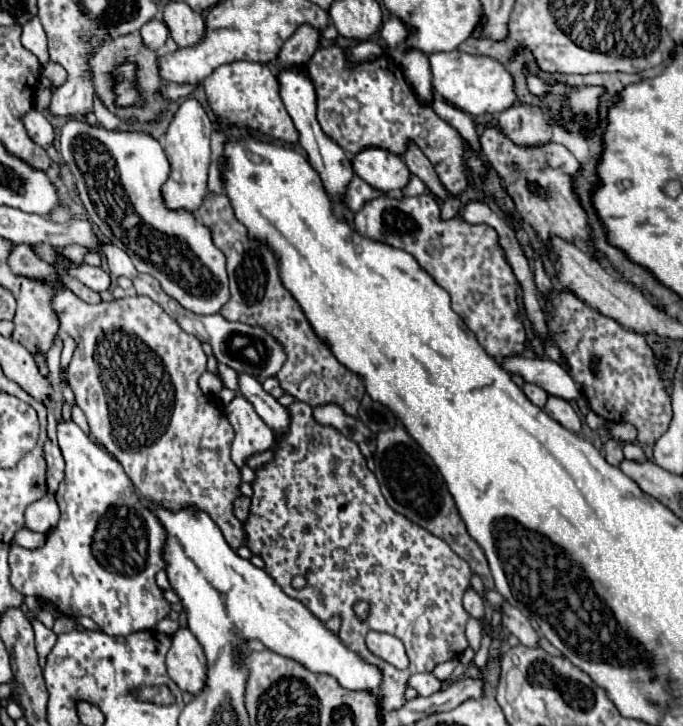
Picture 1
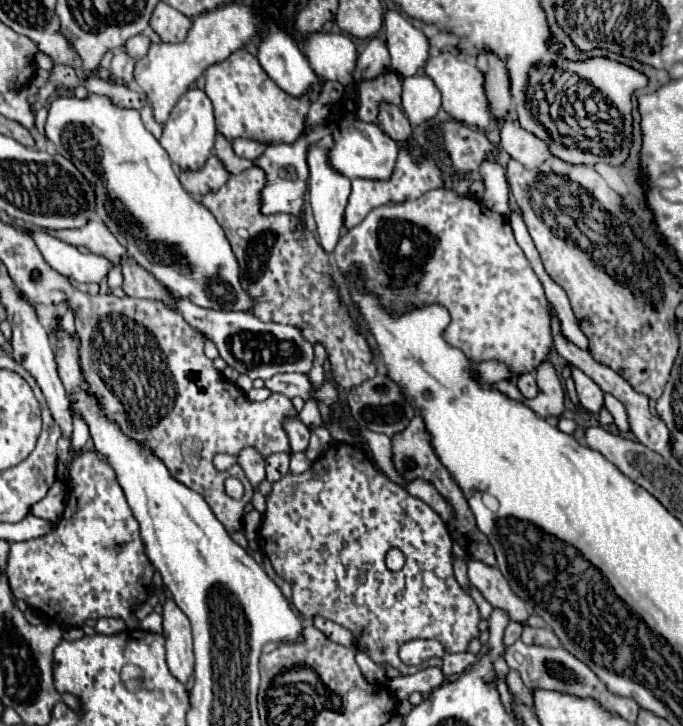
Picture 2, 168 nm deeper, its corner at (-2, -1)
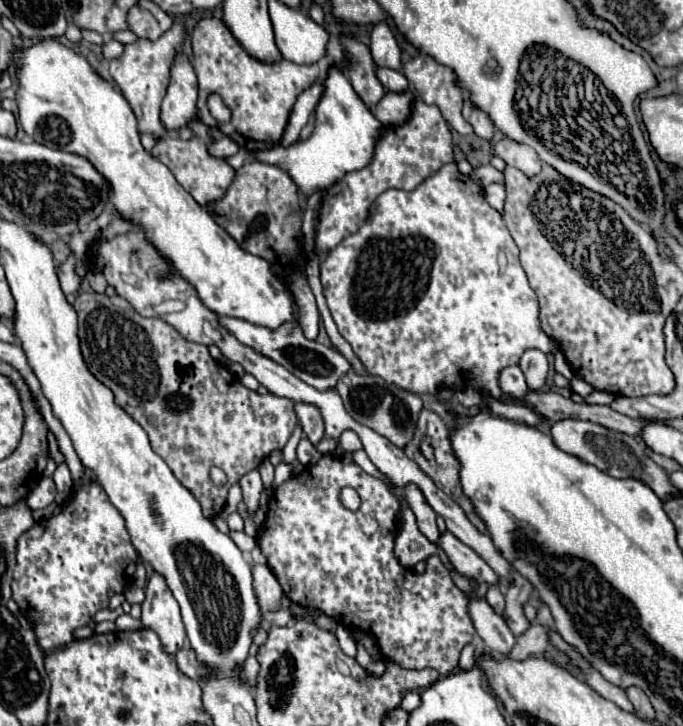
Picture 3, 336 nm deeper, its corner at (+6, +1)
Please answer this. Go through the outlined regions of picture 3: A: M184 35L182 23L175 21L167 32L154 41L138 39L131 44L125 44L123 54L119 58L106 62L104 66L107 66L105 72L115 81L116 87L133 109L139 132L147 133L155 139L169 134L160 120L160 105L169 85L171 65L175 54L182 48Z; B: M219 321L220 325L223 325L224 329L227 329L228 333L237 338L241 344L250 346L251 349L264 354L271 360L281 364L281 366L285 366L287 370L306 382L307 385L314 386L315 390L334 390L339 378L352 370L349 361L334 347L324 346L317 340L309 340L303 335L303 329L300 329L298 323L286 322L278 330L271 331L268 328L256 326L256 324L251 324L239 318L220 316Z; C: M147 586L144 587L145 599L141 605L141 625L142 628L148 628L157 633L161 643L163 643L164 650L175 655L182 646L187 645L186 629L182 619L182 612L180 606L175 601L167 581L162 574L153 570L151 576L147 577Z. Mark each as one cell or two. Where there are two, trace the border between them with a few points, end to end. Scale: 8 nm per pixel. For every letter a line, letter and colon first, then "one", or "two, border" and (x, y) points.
A: one
B: one
C: one

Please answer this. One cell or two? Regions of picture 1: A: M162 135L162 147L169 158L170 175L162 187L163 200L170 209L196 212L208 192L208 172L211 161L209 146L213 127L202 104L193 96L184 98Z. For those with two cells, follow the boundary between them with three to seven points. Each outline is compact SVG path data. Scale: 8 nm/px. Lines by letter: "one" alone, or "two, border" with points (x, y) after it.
A: one

